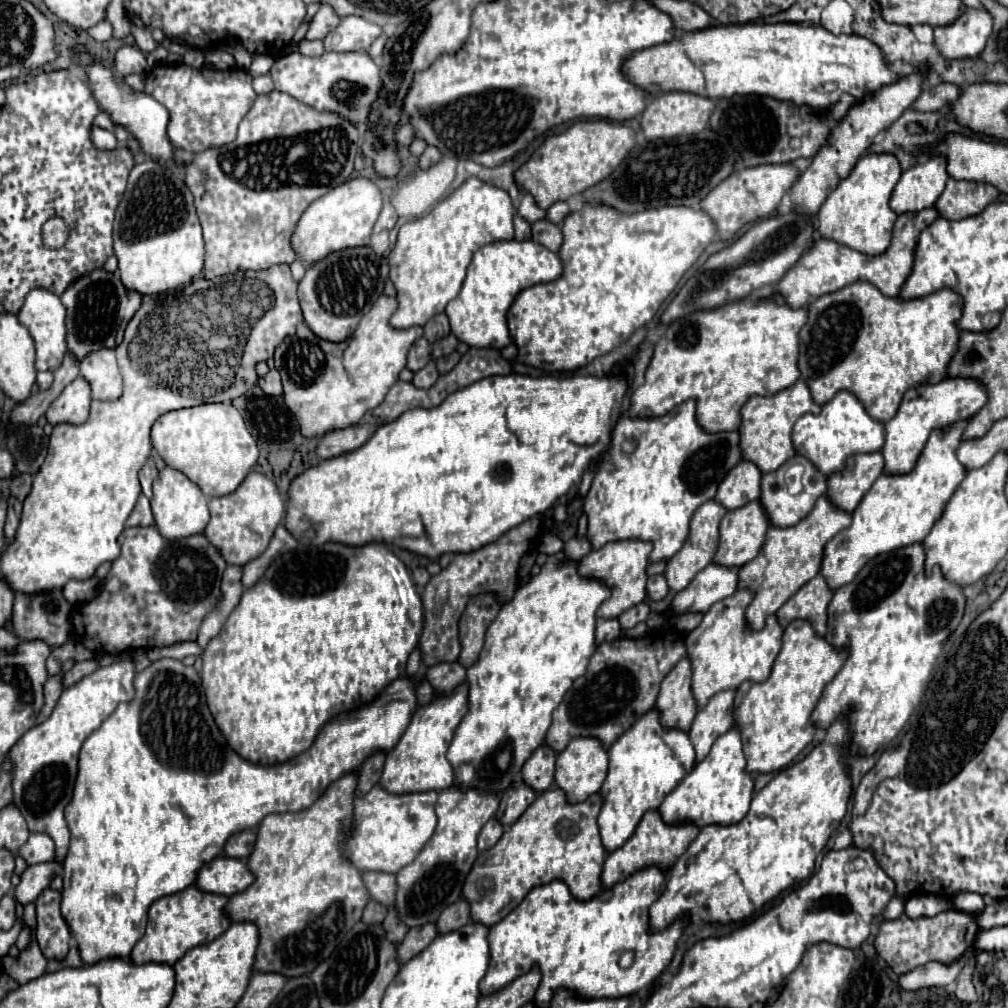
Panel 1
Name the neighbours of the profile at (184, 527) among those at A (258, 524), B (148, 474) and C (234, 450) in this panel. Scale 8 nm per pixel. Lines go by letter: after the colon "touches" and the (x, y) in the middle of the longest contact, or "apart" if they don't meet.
A: touches (209, 515)
B: touches (152, 485)
C: touches (189, 479)

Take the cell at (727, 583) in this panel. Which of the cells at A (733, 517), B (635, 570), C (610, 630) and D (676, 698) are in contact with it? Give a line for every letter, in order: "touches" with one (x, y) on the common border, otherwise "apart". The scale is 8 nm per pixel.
A: touches (726, 564)
B: apart
C: apart
D: apart

